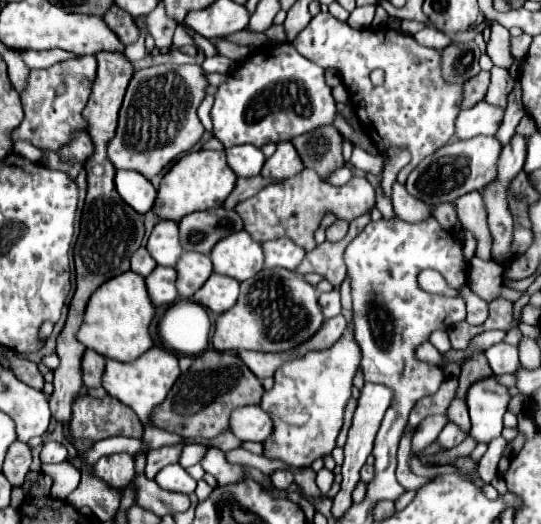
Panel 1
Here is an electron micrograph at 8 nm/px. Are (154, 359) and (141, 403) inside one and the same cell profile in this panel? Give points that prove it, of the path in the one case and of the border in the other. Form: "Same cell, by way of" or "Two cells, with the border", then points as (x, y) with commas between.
Same cell, by way of (146, 381)

